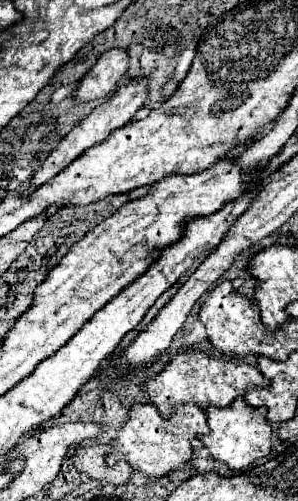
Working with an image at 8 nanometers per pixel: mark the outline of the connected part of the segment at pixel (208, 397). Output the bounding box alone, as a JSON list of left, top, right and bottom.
[146,321,268,419]

